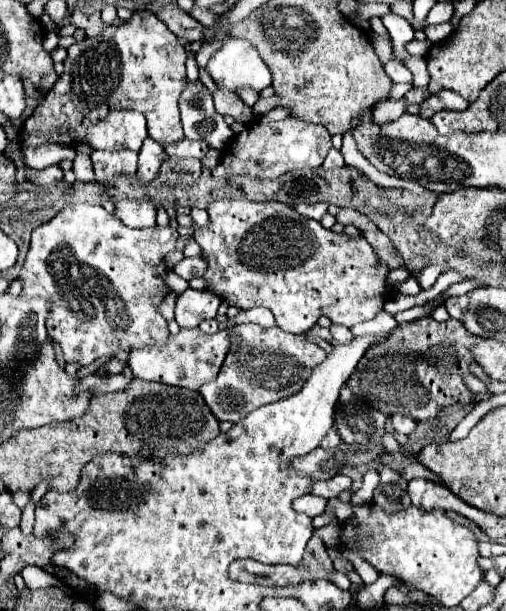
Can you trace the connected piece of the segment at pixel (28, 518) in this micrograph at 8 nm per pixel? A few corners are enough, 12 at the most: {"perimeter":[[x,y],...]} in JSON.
{"perimeter":[[34,502],[22,510],[20,530],[32,534],[34,528]]}

